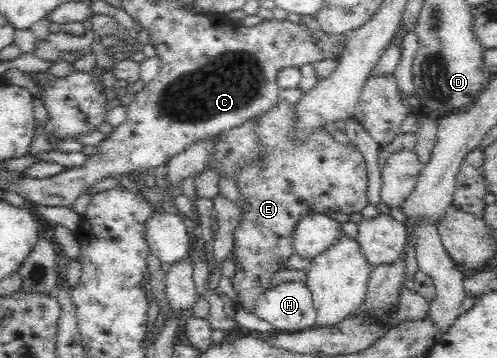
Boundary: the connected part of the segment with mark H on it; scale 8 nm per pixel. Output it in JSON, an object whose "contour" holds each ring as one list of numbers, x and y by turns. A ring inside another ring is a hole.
{"contour":[[294,281,281,283,273,289,268,289,266,292,258,294,254,298,254,306,252,306,250,313,254,314,255,318,260,318,261,321,267,322,270,330,288,333,313,329,317,317,312,295,307,285]]}

